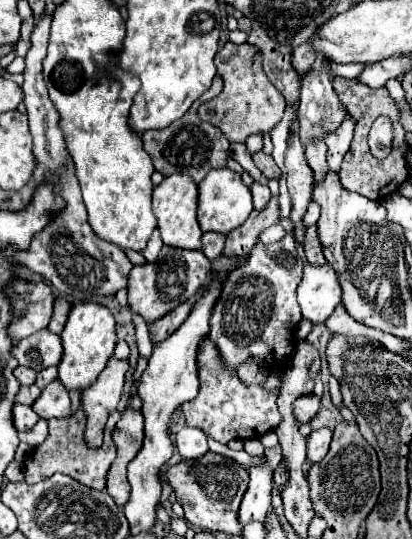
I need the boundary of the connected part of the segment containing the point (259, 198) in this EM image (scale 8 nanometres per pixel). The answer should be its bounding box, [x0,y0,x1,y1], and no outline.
[250,181,272,209]

